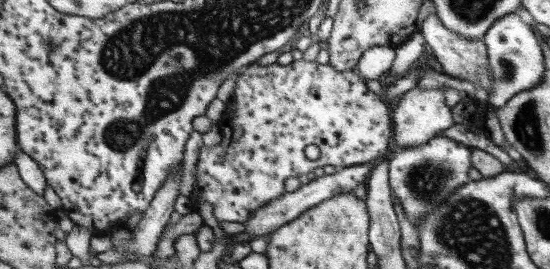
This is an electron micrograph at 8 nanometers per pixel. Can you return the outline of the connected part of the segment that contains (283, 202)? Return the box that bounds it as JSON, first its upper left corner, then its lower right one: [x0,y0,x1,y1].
[244,159,380,238]

